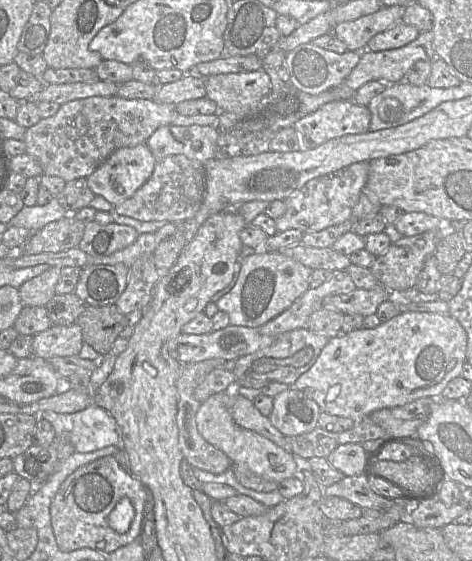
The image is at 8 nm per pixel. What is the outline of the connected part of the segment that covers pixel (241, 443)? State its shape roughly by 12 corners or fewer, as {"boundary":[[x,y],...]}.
{"boundary":[[234,390],[201,403],[202,437],[279,483],[299,475],[291,452],[234,422]]}

